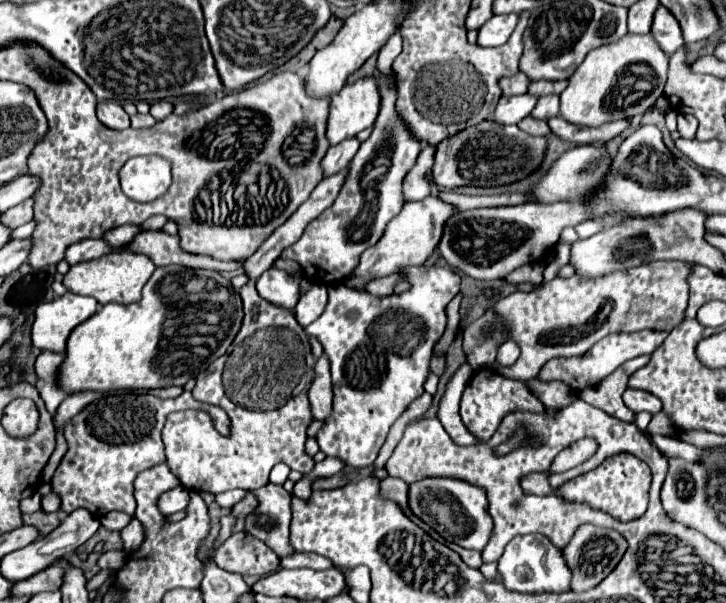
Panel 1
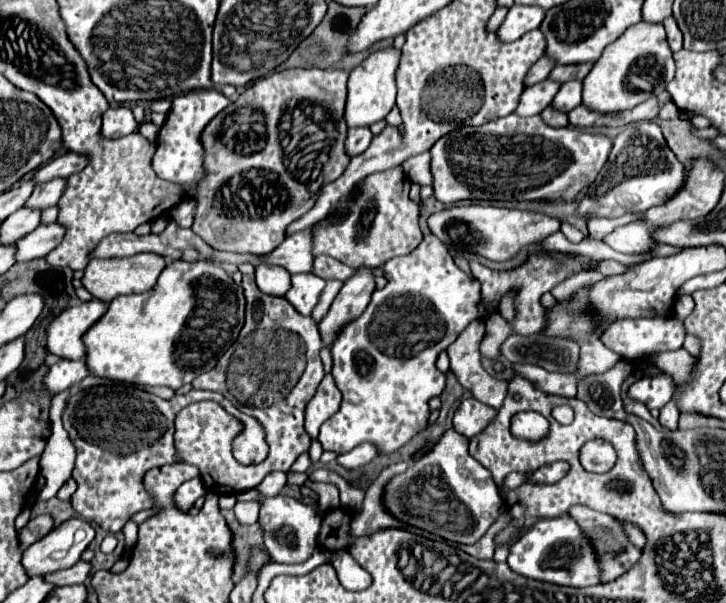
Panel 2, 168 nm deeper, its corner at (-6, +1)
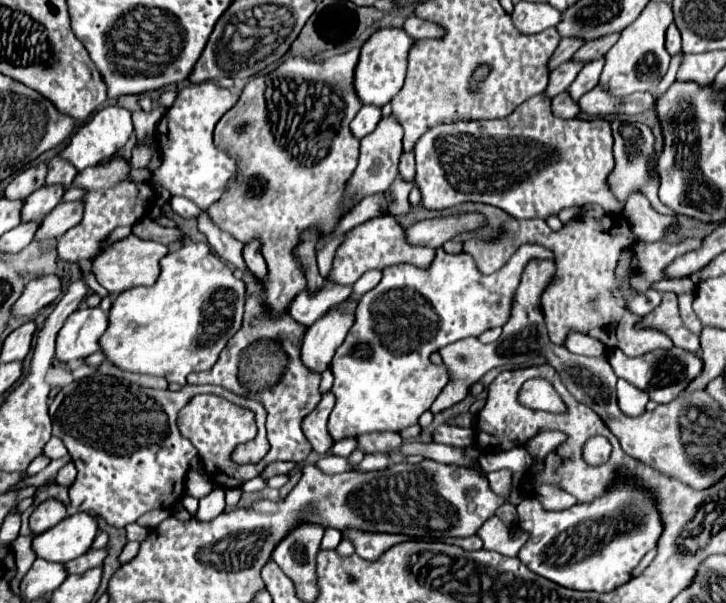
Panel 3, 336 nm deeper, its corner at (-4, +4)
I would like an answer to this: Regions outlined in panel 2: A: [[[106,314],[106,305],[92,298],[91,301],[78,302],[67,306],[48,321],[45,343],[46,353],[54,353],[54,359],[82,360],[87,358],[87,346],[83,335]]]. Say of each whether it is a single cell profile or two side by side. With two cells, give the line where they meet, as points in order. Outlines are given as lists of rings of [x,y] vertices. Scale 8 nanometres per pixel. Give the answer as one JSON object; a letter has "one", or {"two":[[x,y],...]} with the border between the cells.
{"A":"one"}

